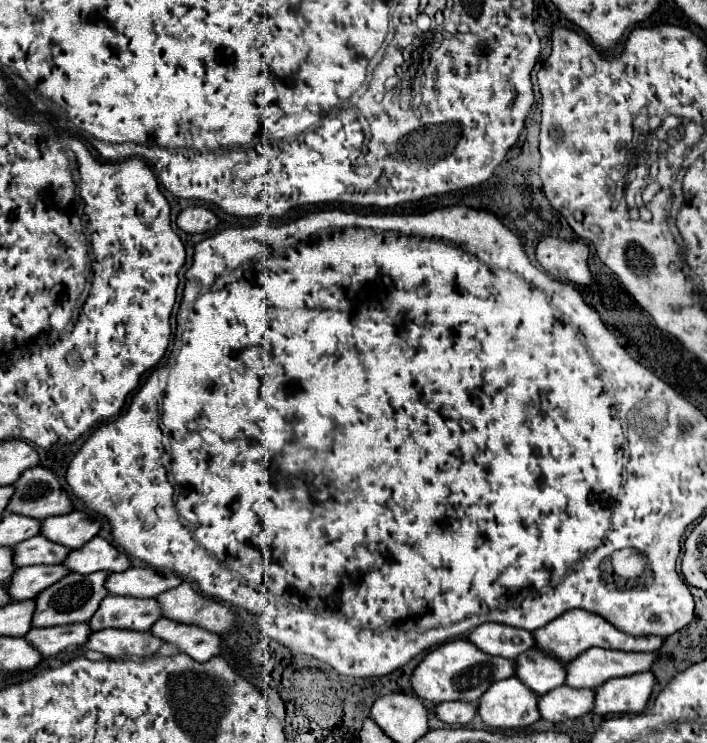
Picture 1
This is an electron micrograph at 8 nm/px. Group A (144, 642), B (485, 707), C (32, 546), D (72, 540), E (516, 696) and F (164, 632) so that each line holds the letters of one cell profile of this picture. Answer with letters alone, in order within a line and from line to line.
A
B E
C
D
F

